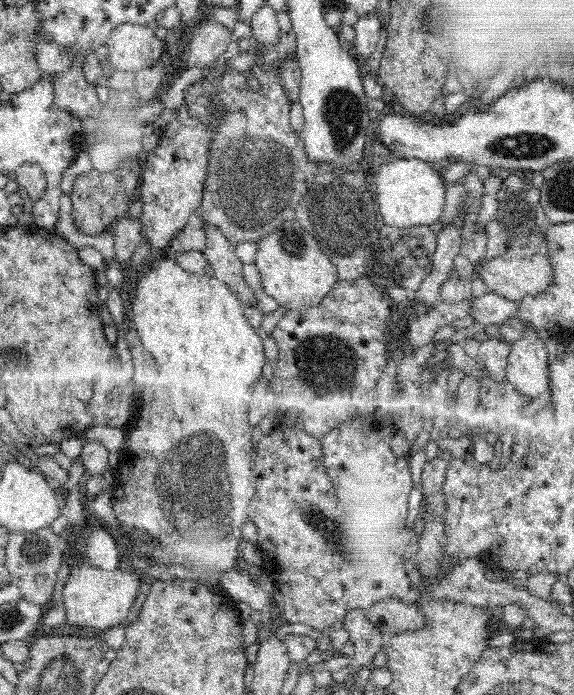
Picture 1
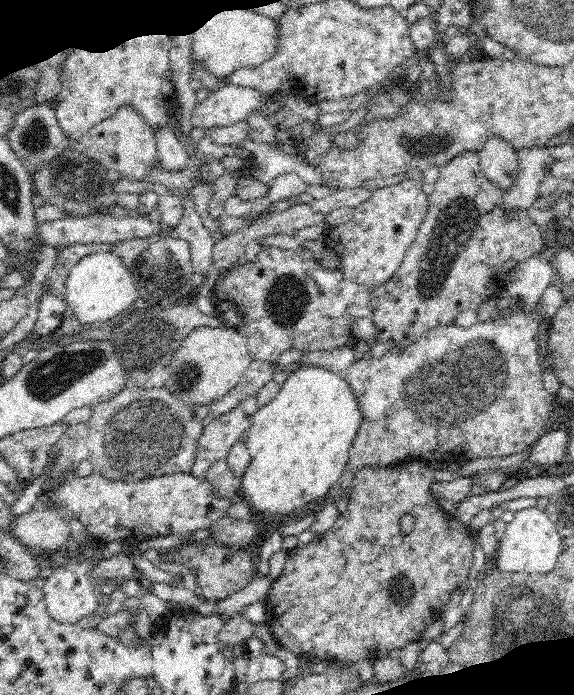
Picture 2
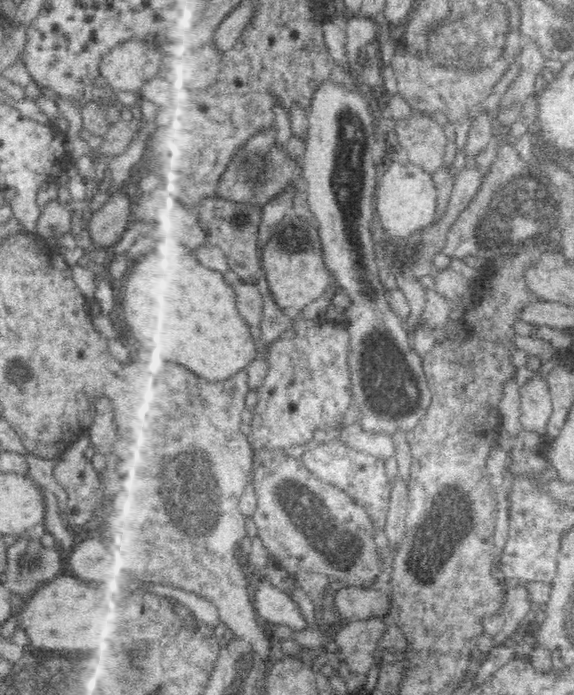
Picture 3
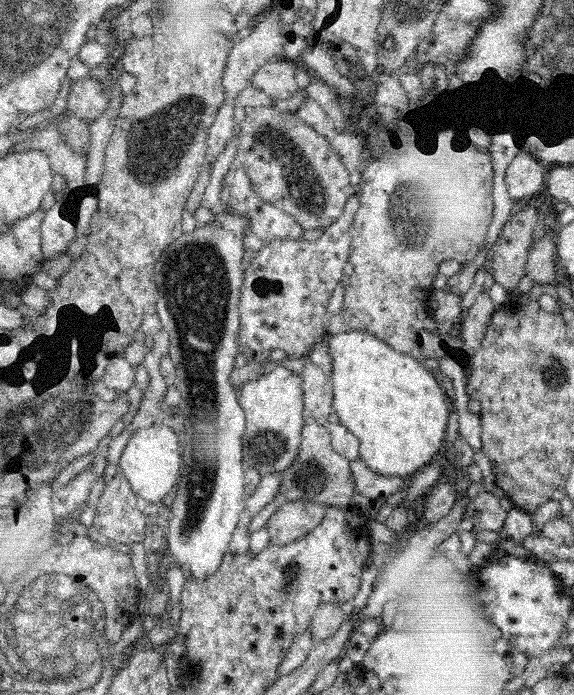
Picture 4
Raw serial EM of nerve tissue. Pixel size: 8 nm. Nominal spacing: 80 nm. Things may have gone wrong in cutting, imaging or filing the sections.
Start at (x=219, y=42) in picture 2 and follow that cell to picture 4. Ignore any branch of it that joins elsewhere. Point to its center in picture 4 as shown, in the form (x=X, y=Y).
(x=6, y=188)

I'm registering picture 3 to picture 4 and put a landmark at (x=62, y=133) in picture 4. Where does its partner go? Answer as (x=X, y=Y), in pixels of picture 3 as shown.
(x=548, y=513)

